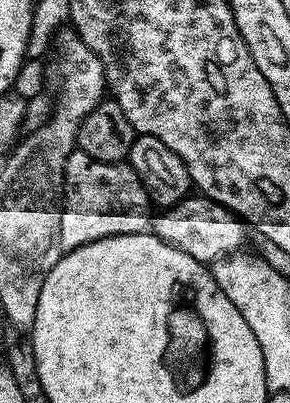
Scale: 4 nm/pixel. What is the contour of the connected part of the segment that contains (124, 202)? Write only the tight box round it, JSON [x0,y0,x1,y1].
[58,148,152,250]

